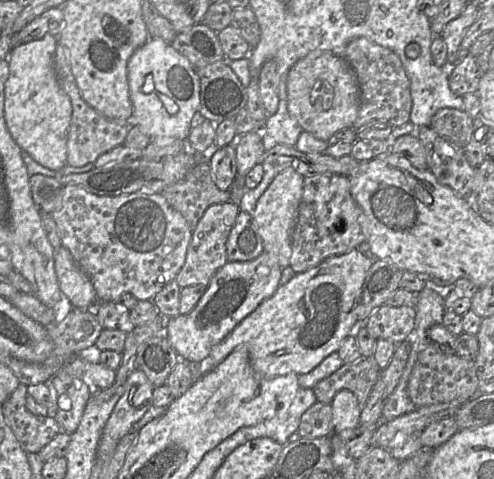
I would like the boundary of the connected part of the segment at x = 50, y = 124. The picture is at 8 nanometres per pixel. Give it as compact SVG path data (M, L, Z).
M46 34L43 38L12 49L7 57L9 78L5 83L5 122L18 146L37 163L57 171L67 164L67 138L72 118L72 104L69 96L59 83L55 72L54 55L58 45L57 37Z

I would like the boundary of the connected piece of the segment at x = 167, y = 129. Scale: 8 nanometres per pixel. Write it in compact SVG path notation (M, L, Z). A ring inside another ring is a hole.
M149 38L130 57L127 64L130 98L133 106L132 124L155 138L188 140L190 131L198 119L200 108L200 80L196 68L172 45L160 38ZM159 94L172 99L179 107L175 115L168 113Z

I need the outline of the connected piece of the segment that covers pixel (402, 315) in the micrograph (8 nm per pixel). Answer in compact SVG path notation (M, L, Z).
M382 305L366 319L365 327L375 339L387 339L400 344L414 328L415 317L415 307Z

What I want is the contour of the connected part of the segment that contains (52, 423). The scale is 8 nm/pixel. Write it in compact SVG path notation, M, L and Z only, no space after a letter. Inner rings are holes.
M19 384L2 404L5 422L23 450L38 453L61 431L53 417L34 415L26 408L27 386Z

